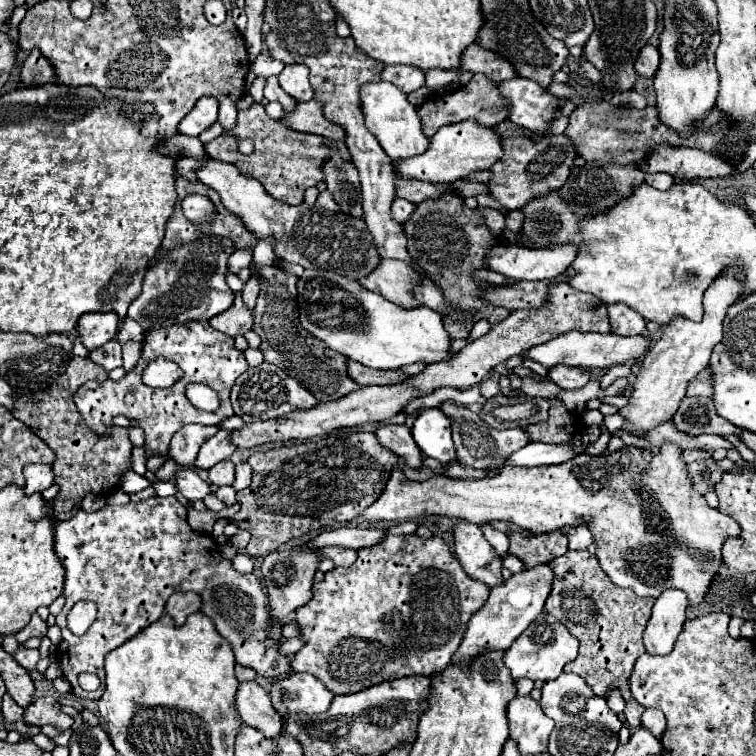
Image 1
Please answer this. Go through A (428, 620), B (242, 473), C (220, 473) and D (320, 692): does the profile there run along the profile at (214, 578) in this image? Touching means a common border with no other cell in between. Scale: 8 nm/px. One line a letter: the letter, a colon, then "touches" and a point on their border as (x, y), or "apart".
A: touches (290, 664)
B: apart
C: apart
D: touches (282, 676)

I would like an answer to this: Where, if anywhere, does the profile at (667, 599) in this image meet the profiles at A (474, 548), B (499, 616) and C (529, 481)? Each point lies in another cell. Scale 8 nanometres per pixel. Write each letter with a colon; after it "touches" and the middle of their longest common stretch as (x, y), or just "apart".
A: apart
B: apart
C: touches (679, 589)

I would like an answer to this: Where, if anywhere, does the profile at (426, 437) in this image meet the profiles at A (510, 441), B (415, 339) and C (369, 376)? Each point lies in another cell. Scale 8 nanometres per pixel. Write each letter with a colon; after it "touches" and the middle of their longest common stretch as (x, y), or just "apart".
A: touches (451, 430)
B: apart
C: apart

